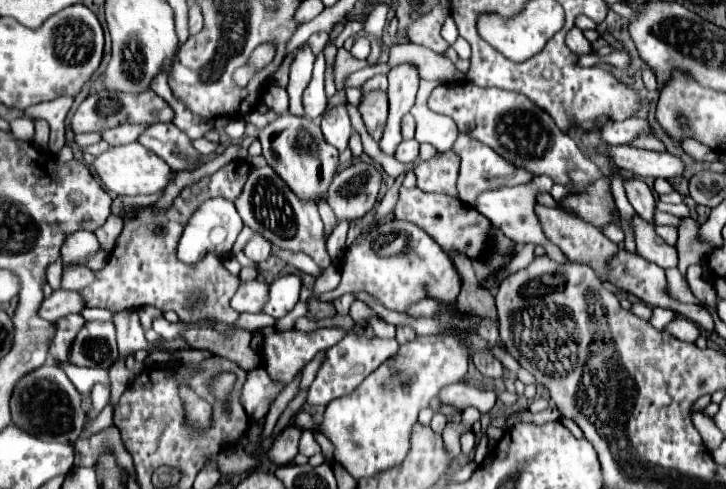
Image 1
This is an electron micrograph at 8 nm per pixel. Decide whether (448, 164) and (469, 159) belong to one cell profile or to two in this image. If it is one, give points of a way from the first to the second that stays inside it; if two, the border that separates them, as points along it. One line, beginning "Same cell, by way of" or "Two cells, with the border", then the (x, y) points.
Two cells, with the border (452, 149), (459, 156), (460, 159), (460, 175), (457, 183), (458, 192), (460, 193), (459, 199)

